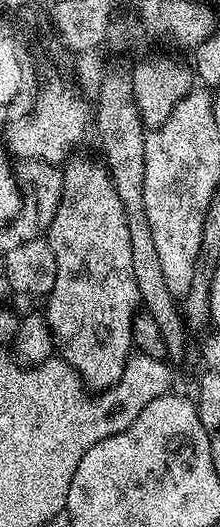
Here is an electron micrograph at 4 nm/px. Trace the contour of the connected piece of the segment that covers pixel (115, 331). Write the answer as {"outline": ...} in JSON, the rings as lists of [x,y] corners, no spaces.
{"outline":[[[73,156],[63,166],[62,199],[46,234],[54,262],[57,263],[57,278],[54,279],[53,289],[46,296],[46,318],[52,333],[52,343],[60,360],[67,363],[84,380],[89,390],[103,391],[120,382],[122,371],[134,352],[132,321],[141,308],[141,302],[137,280],[134,279],[133,264],[130,261],[130,236],[126,214],[111,175],[99,160],[96,162],[79,156]]]}

